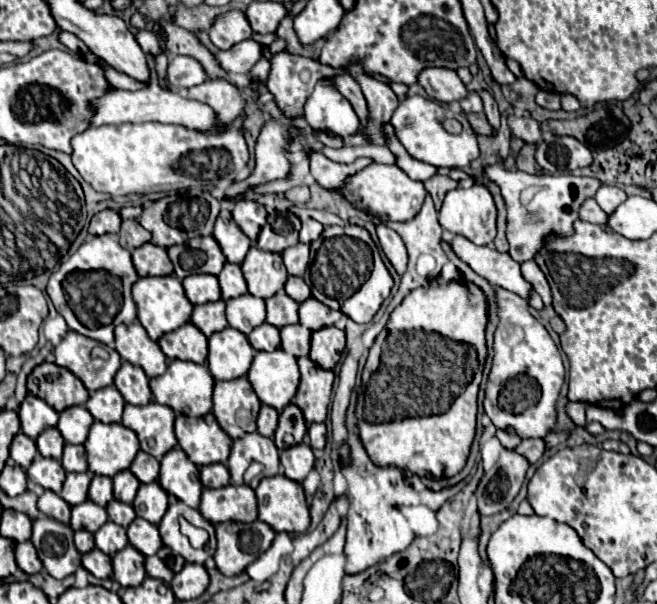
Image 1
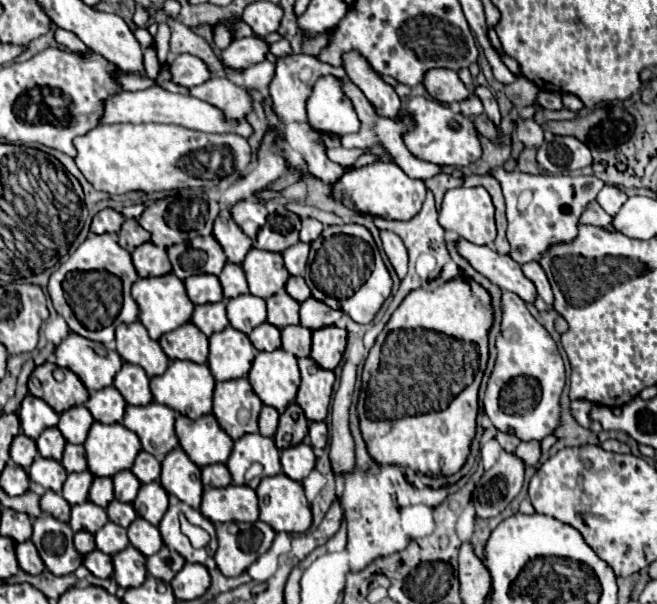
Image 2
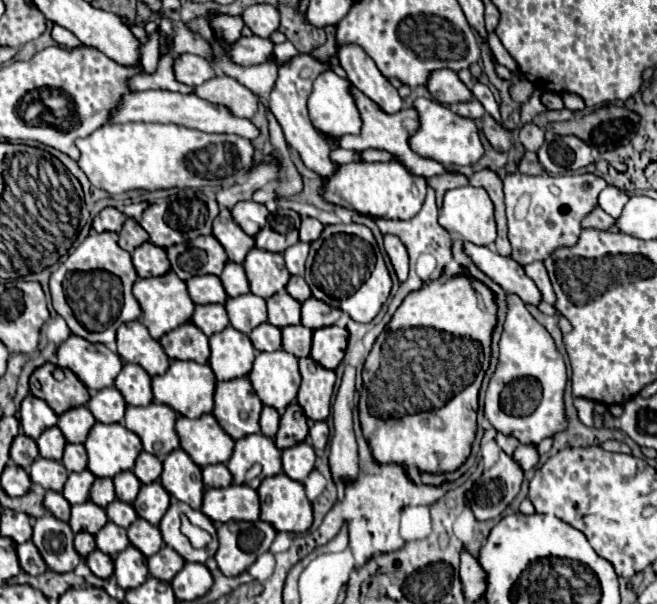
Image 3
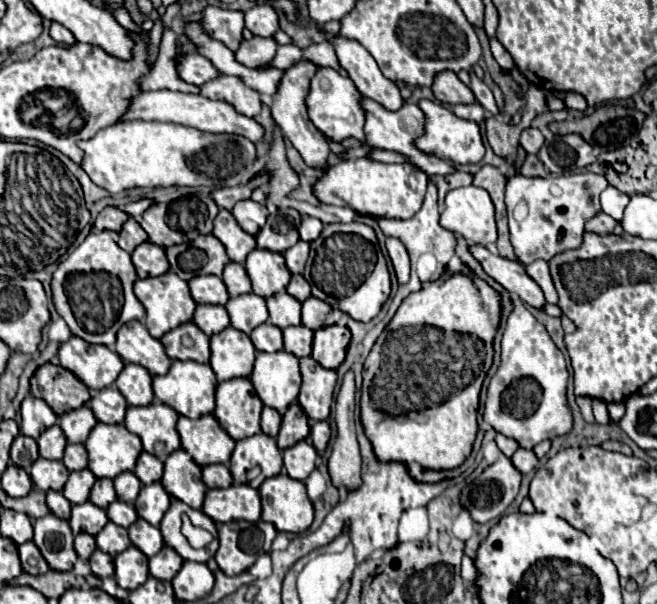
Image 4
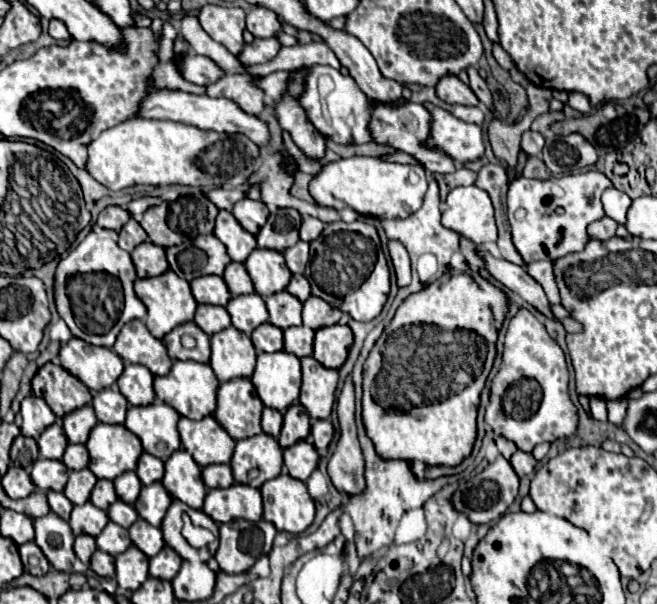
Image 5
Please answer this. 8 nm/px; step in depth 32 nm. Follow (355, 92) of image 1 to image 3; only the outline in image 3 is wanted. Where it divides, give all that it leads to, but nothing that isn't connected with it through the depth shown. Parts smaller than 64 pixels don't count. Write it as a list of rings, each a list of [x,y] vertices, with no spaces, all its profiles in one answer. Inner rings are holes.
[[[352,88],[352,94],[356,98],[360,116],[362,116],[362,134],[360,136],[344,136],[340,140],[340,146],[346,150],[368,150],[368,148],[380,148],[380,150],[388,150],[392,152],[400,164],[404,164],[412,174],[424,176],[424,178],[432,178],[436,174],[446,174],[446,166],[440,164],[438,160],[424,160],[424,156],[416,156],[416,152],[412,152],[412,148],[408,148],[408,136],[412,136],[412,132],[416,132],[416,128],[420,128],[420,120],[416,120],[416,108],[406,106],[396,114],[388,114],[388,112],[380,112],[380,108],[376,108],[376,104],[372,104],[372,100],[368,100],[368,96],[364,96],[362,92],[358,92],[356,88]]]

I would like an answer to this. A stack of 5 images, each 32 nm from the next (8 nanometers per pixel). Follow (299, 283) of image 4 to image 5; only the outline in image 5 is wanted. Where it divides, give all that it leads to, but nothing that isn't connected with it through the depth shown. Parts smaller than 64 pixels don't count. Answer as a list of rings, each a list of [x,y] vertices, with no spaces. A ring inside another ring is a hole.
[[[294,274],[286,290],[290,294],[294,294],[300,302],[304,302],[306,298],[310,298],[310,284],[308,284],[308,280],[302,274]]]

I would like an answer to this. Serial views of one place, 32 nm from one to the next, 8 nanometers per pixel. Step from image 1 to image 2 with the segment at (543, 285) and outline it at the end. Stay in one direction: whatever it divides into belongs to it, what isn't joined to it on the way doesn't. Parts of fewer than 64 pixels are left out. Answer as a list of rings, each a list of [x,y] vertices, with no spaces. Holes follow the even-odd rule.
[[[533,261],[522,265],[522,271],[534,282],[534,286],[536,286],[536,290],[538,290],[538,296],[540,296],[548,306],[552,306],[552,302],[554,302],[552,288],[550,288],[550,282],[548,282],[548,278],[546,278],[546,272],[542,270],[539,262]]]

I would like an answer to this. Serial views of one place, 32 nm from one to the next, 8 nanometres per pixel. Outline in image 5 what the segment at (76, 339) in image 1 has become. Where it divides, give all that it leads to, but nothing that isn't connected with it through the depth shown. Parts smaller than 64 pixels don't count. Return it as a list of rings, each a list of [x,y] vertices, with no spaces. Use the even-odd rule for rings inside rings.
[[[72,338],[60,348],[60,360],[62,368],[76,376],[92,392],[110,388],[124,372],[122,358],[116,352],[86,344],[80,338]]]

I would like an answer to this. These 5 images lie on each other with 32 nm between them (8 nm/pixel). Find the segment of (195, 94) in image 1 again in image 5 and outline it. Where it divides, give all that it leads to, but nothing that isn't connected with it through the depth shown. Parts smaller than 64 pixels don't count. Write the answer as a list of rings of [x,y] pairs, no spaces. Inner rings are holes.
[[[244,74],[222,76],[218,82],[206,86],[206,94],[214,96],[214,98],[218,98],[218,96],[230,98],[242,110],[256,114],[256,116],[266,108],[264,92],[260,92],[260,88],[256,88],[256,84],[252,84],[252,76],[244,76]]]

